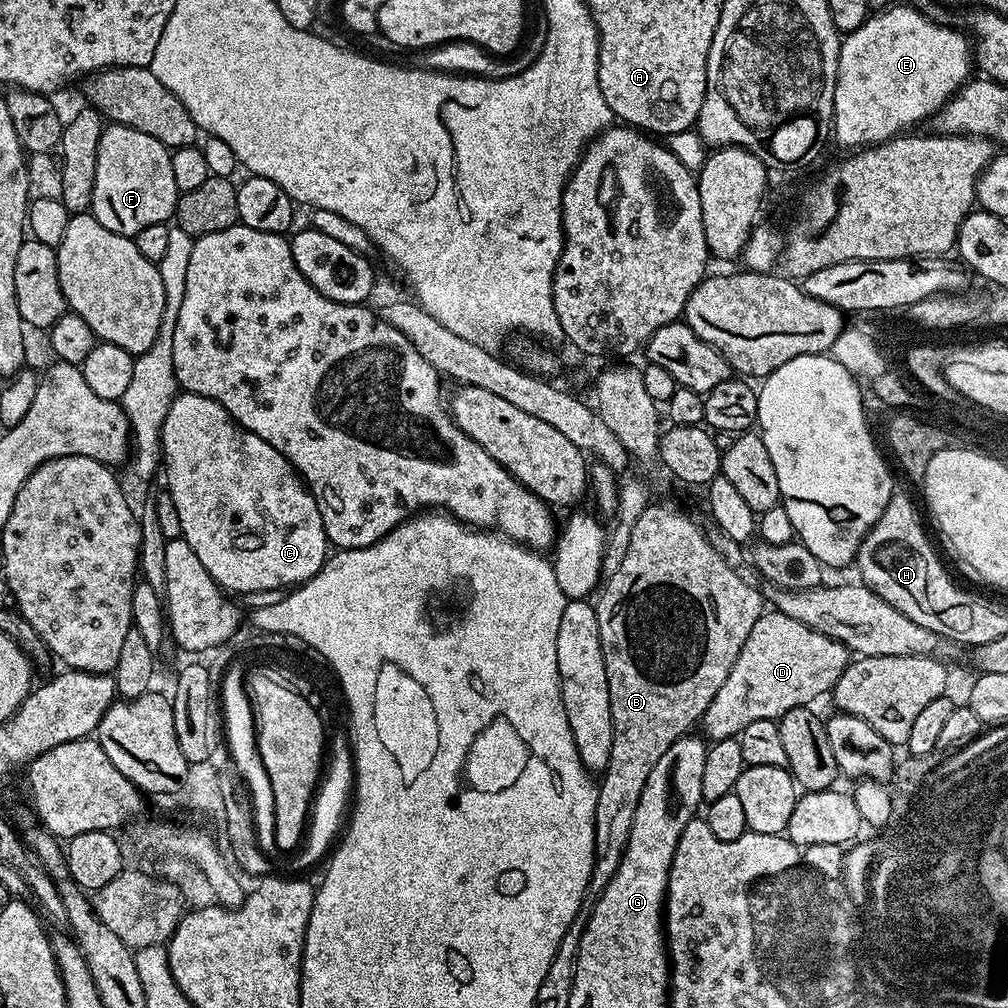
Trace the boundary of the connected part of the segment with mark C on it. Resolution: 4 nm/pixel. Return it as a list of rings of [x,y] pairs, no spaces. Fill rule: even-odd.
[[[181,391],[177,394],[172,400],[172,405],[166,410],[166,418],[161,426],[160,443],[162,445],[162,464],[164,468],[168,467],[166,490],[174,498],[178,519],[182,522],[181,537],[188,543],[190,550],[194,550],[194,554],[198,554],[202,566],[206,566],[206,574],[210,574],[210,578],[214,578],[214,582],[220,585],[225,593],[243,594],[254,590],[274,590],[275,588],[288,590],[293,586],[304,584],[310,578],[314,578],[314,574],[318,574],[318,570],[322,570],[325,560],[330,555],[330,545],[326,530],[322,526],[322,514],[318,510],[316,499],[312,497],[304,481],[296,475],[296,469],[288,463],[286,457],[277,448],[270,446],[270,442],[258,438],[258,434],[254,434],[241,424],[236,423],[217,400],[202,398],[193,392]]]

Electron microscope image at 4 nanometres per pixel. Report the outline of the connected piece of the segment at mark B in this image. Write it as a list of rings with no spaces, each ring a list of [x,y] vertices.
[[[649,503],[648,508],[644,509],[641,518],[634,525],[634,530],[630,535],[630,546],[627,547],[626,555],[623,557],[622,566],[619,567],[613,576],[607,577],[599,589],[598,595],[594,600],[594,607],[598,614],[598,634],[602,634],[602,658],[606,662],[606,682],[610,686],[610,718],[614,726],[614,742],[610,746],[610,762],[598,780],[598,806],[596,807],[596,830],[594,840],[596,842],[596,861],[592,877],[588,883],[588,891],[598,894],[606,890],[610,878],[618,870],[622,862],[622,854],[626,850],[626,842],[630,838],[630,826],[634,826],[634,810],[638,810],[638,798],[642,798],[642,790],[646,786],[646,778],[650,778],[650,770],[654,770],[654,765],[658,763],[658,758],[674,746],[674,742],[681,736],[691,733],[692,728],[701,723],[704,719],[704,711],[714,702],[714,694],[722,690],[722,682],[730,674],[734,662],[740,656],[742,646],[746,646],[746,638],[750,638],[750,630],[754,627],[754,622],[765,611],[766,605],[760,597],[760,592],[744,576],[739,576],[731,568],[729,557],[720,551],[715,543],[708,541],[706,533],[700,529],[700,524],[692,516],[687,516],[676,504],[656,504]]]

